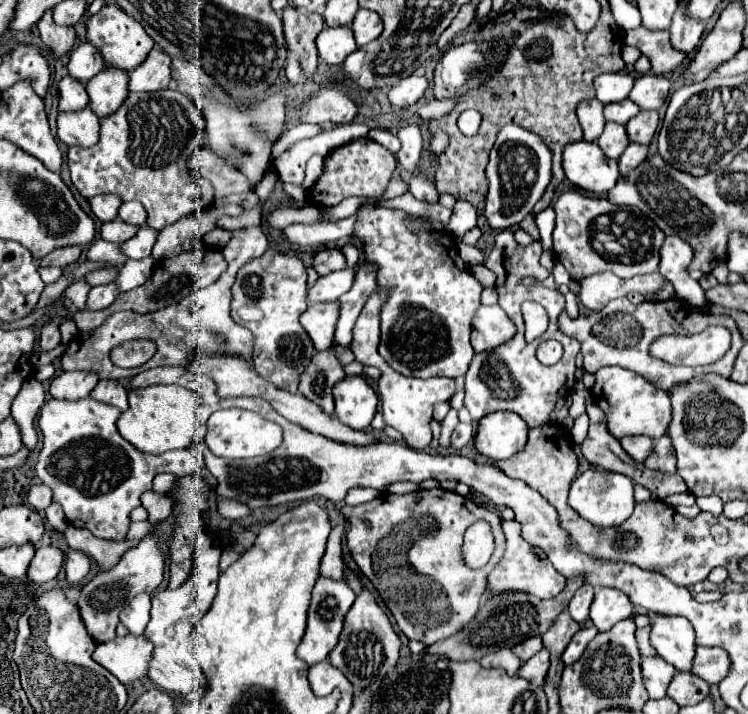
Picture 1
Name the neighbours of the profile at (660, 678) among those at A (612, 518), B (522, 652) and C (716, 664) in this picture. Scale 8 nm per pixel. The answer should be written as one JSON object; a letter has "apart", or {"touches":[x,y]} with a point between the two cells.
{"A":"apart","B":"apart","C":"apart"}

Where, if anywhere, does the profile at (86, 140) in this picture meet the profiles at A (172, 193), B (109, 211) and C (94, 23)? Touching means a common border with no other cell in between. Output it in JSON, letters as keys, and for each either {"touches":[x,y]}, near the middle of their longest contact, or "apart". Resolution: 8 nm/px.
{"A":{"touches":[89,146]},"B":"apart","C":"apart"}

